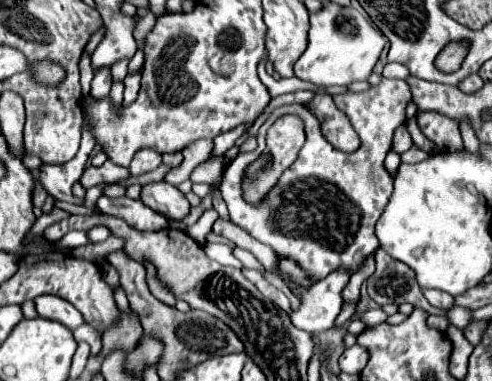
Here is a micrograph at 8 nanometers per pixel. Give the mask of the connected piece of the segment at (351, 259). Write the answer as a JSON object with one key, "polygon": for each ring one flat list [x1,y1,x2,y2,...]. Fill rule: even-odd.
{"polygon":[[383,79,377,87,371,87,363,93,343,93,343,95,333,95,335,105,349,117,355,133,361,139,361,147,355,153,343,153,343,151,335,151,335,147,331,147,331,143,327,143,319,131,319,121,307,111,305,105,299,103,291,103,291,105,281,105,277,109,271,111,271,115,267,117,267,121,261,125,259,133,257,133,257,149,253,153,239,153,223,171,223,183,219,187,227,207,229,207,229,215,231,221,235,225,239,225,241,229,245,229,253,239,269,245,279,257,283,259,293,259,305,273,309,279,319,281,323,277,327,277,329,273,337,271,337,269,345,269,349,273,355,273,363,261,373,255,379,247,379,241,375,239,375,223,381,217,381,213,385,211,389,197,393,192,393,177,385,171,383,161,387,151,391,149,391,141,393,141,393,133,399,125,405,123,405,107,411,101,411,95,407,91,407,83,401,79],[285,113,295,113,303,119,305,123,305,135,307,135,307,145,303,145,303,149,299,151,299,157,295,159,295,163,281,175,281,179,277,181,277,185,263,197,263,201,259,201,257,205,247,203,243,199,243,177,245,177,245,169,247,165,251,165,255,159,259,159,259,155,263,153,265,147,265,133,267,129,273,125,273,121]]}

